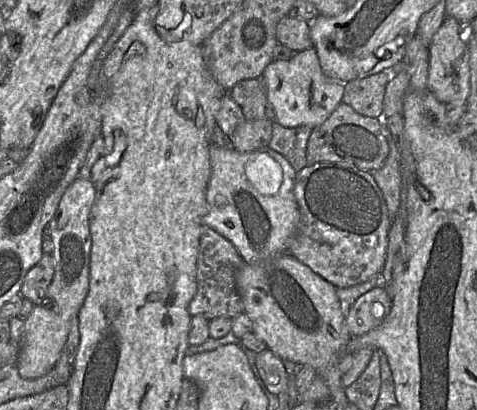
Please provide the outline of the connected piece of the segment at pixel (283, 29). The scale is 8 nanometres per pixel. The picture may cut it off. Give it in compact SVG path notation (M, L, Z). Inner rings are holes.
M283 17L276 26L276 38L280 45L296 52L313 48L310 38L310 22Z

